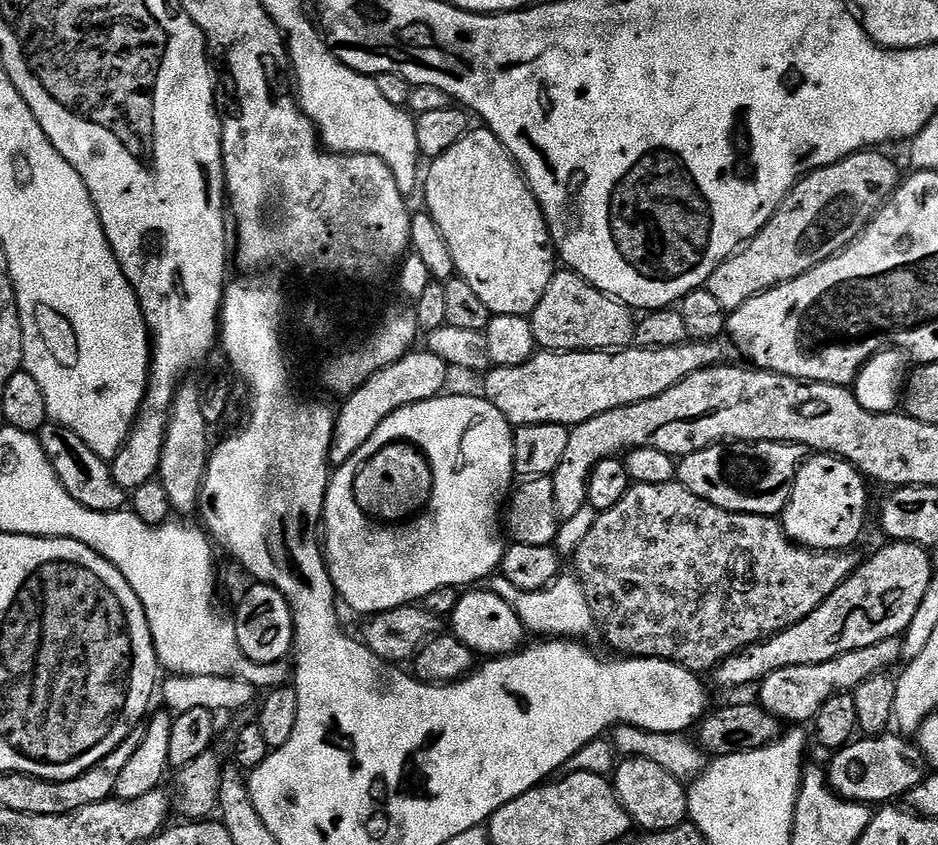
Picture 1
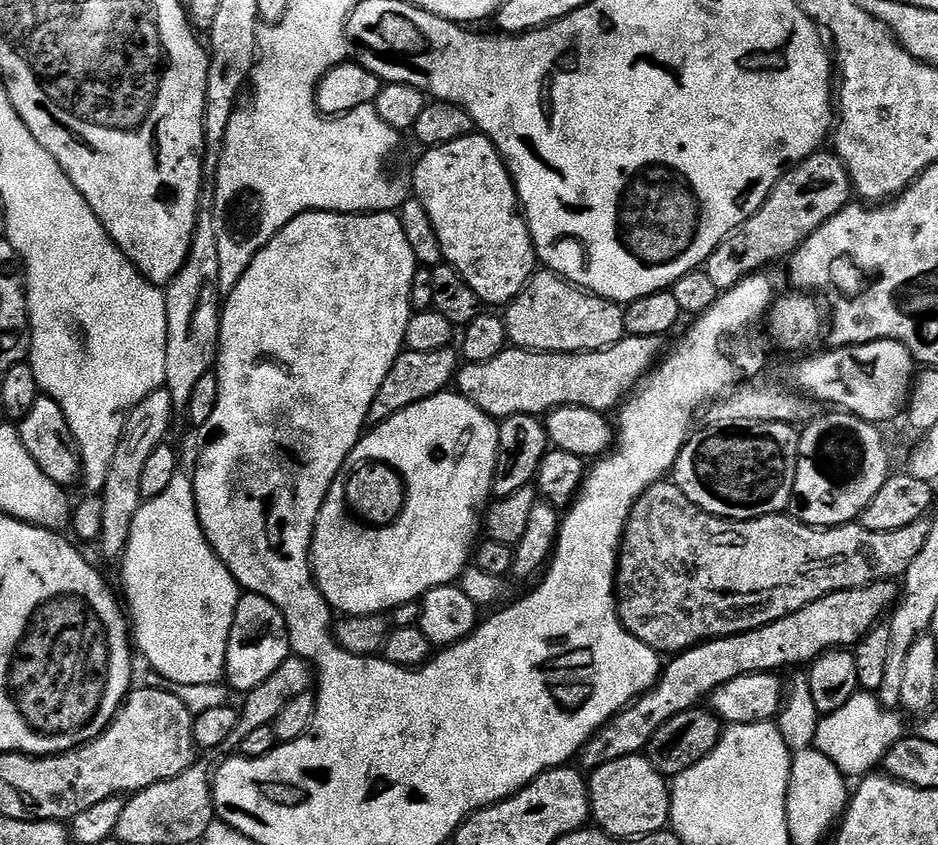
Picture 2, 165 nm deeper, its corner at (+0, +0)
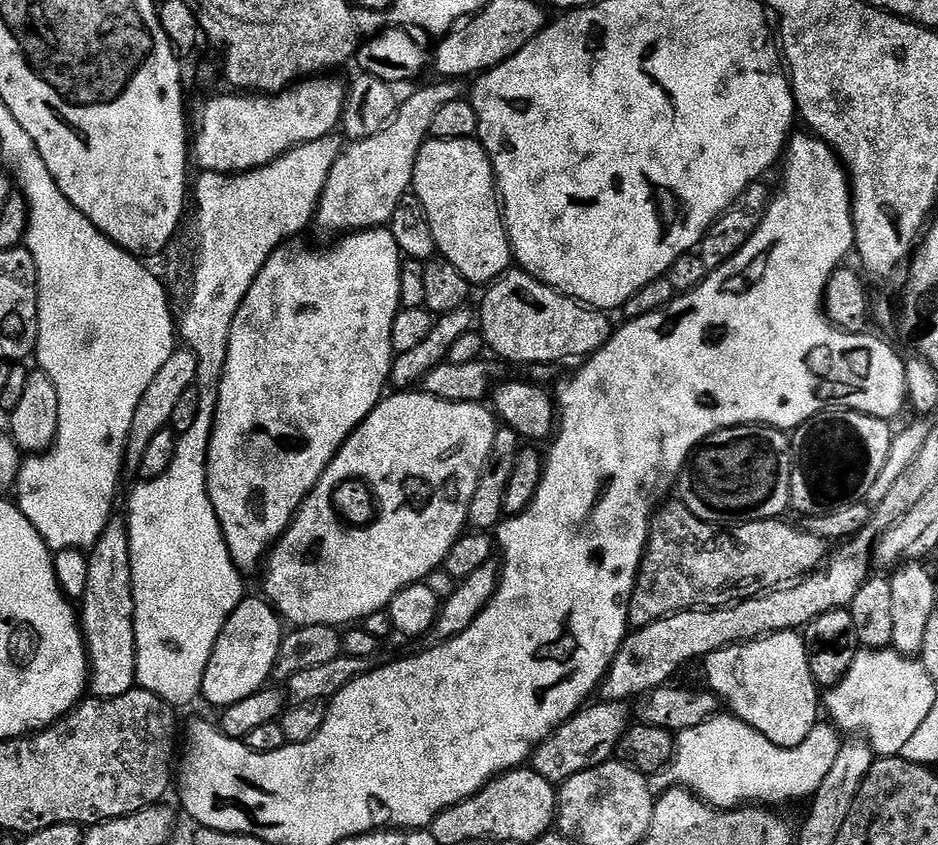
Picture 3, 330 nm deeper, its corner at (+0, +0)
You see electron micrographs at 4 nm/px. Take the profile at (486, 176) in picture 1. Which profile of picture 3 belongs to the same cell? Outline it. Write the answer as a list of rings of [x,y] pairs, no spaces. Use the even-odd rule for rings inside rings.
[[[425,139],[420,145],[418,162],[414,166],[414,178],[411,191],[422,202],[426,210],[426,218],[430,222],[430,230],[434,234],[436,251],[443,259],[449,260],[468,279],[473,286],[487,286],[493,280],[499,280],[505,272],[513,267],[514,257],[512,244],[508,240],[508,228],[504,225],[504,214],[496,176],[492,172],[492,163],[488,152],[479,139],[470,140],[438,140]]]

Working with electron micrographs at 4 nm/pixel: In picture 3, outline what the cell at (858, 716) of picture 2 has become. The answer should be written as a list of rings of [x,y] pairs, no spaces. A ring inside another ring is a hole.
[[[717,714],[702,722],[702,726],[682,730],[675,741],[676,750],[670,763],[648,776],[652,793],[679,786],[714,808],[727,810],[741,806],[780,806],[776,804],[788,804],[803,796],[812,798],[837,761],[842,736],[831,723],[817,722],[801,744],[780,748],[737,716]]]

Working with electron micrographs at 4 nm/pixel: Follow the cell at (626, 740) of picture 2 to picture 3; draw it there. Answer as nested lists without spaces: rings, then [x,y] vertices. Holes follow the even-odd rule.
[[[600,700],[599,702],[589,703],[587,706],[581,708],[579,712],[573,714],[565,724],[555,728],[536,747],[535,752],[530,757],[530,767],[538,774],[542,774],[542,778],[546,778],[552,784],[559,786],[570,778],[574,778],[574,774],[582,774],[586,770],[609,763],[616,756],[616,747],[622,738],[622,734],[626,734],[626,730],[630,727],[628,708],[629,705],[627,703],[619,700]]]

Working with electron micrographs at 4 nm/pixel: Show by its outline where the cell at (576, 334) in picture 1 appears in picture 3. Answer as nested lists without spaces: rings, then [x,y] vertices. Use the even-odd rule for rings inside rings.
[[[509,270],[487,285],[484,301],[478,308],[478,331],[484,337],[489,353],[501,356],[512,364],[556,364],[559,360],[576,360],[587,358],[596,352],[612,337],[614,324],[607,320],[599,308],[590,308],[586,304],[557,292],[546,286],[541,280],[535,280],[523,270]]]

